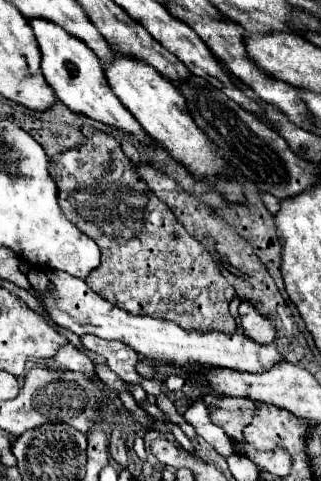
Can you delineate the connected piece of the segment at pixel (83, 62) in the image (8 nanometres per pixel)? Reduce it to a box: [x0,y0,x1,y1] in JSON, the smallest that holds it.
[29,19,153,147]

